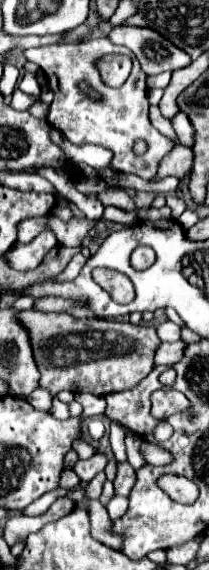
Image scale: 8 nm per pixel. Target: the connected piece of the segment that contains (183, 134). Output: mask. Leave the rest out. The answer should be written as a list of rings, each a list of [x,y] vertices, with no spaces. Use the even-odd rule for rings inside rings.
[[[179,111],[177,116],[171,118],[171,124],[173,124],[173,128],[175,128],[175,134],[177,134],[179,144],[191,148],[191,146],[193,146],[193,126],[191,126],[187,114]]]

